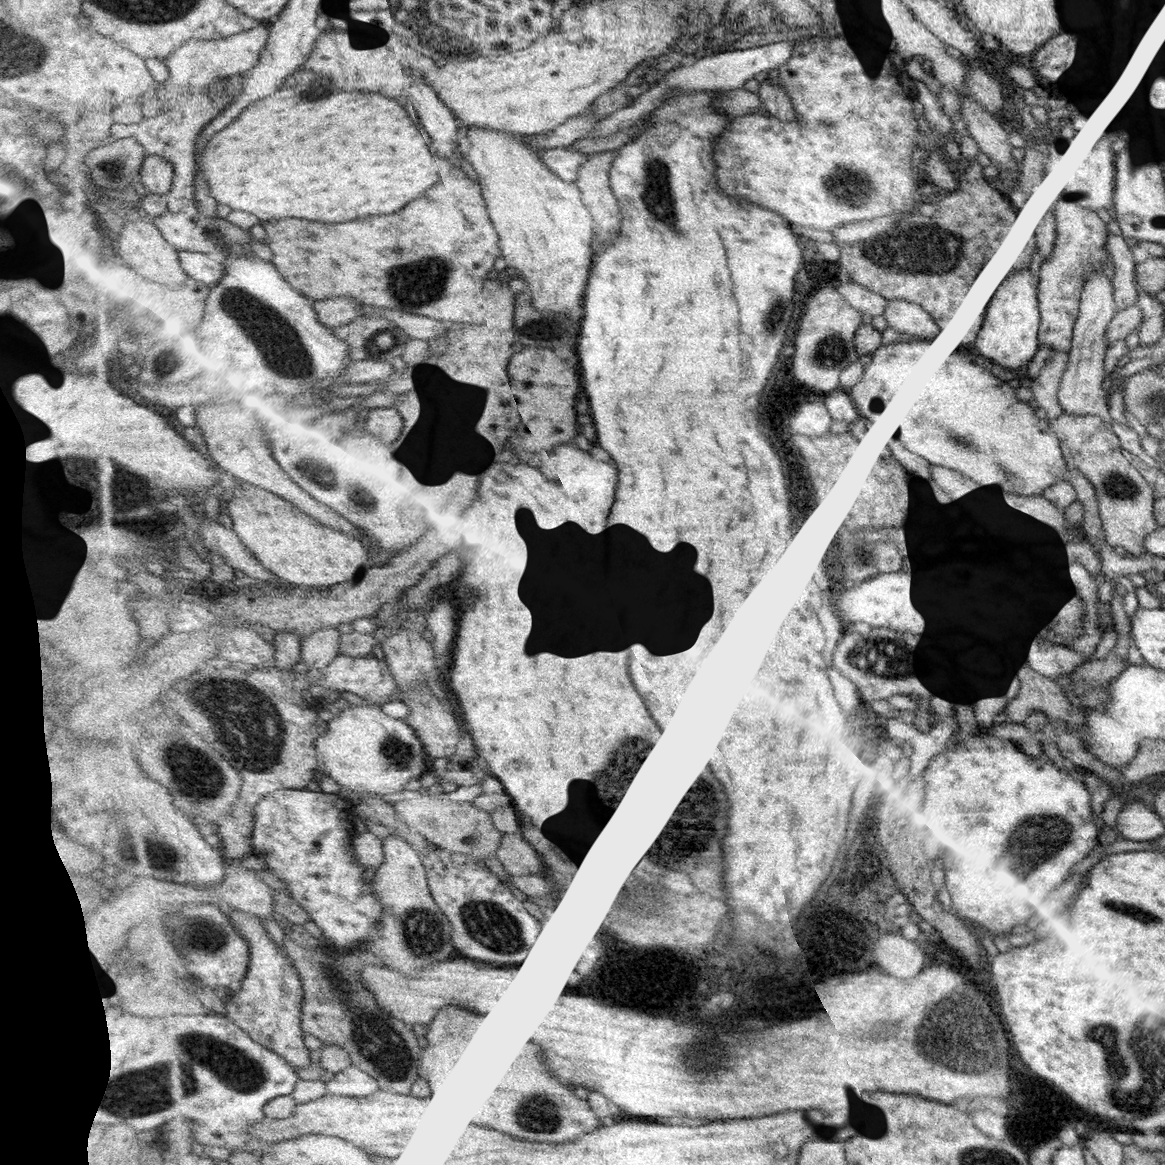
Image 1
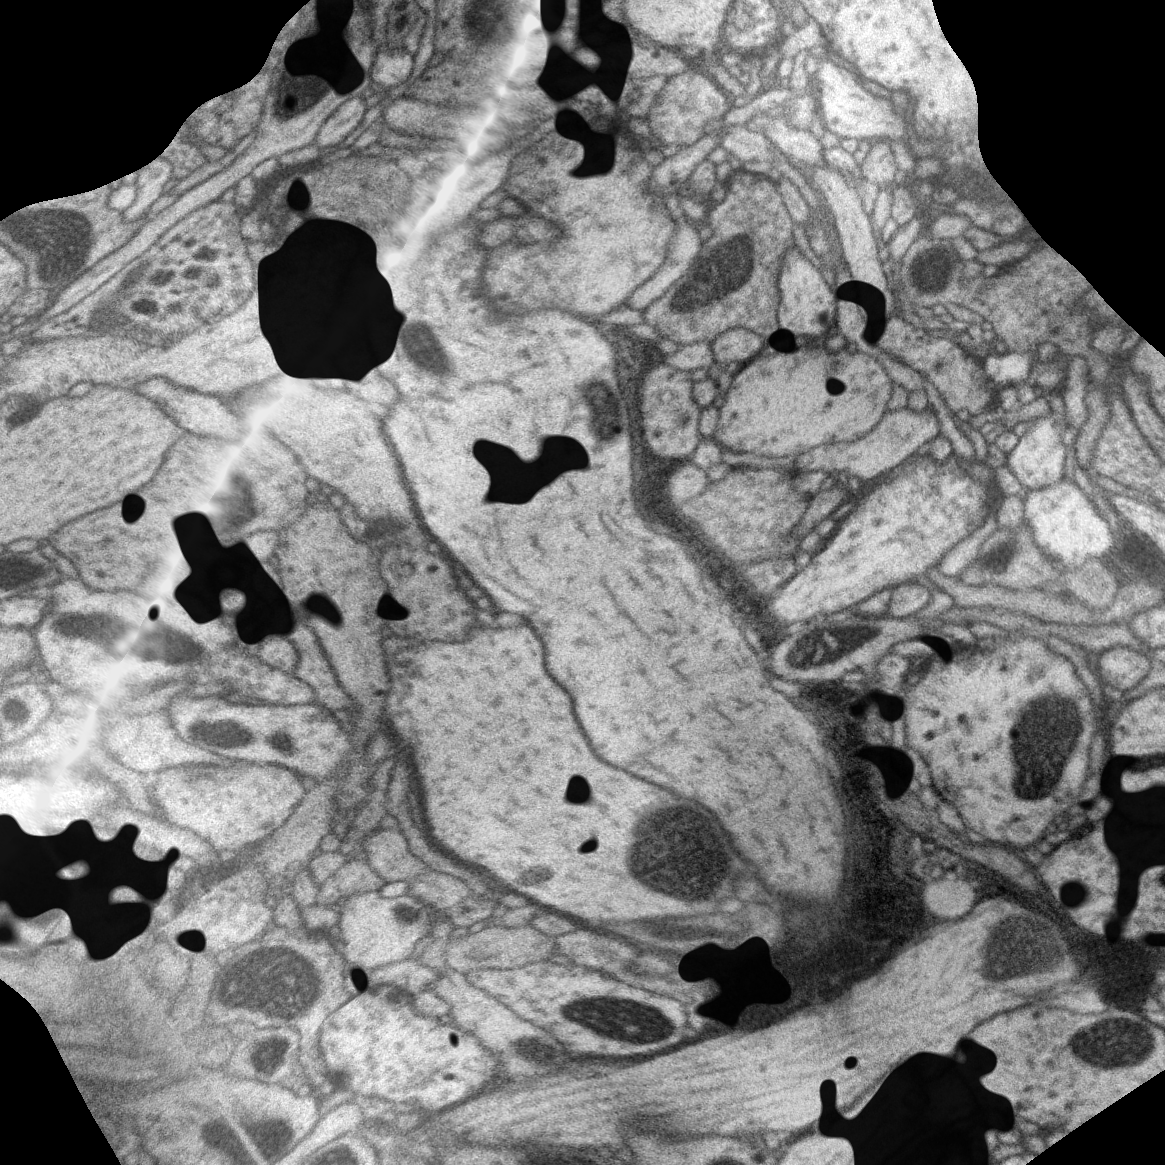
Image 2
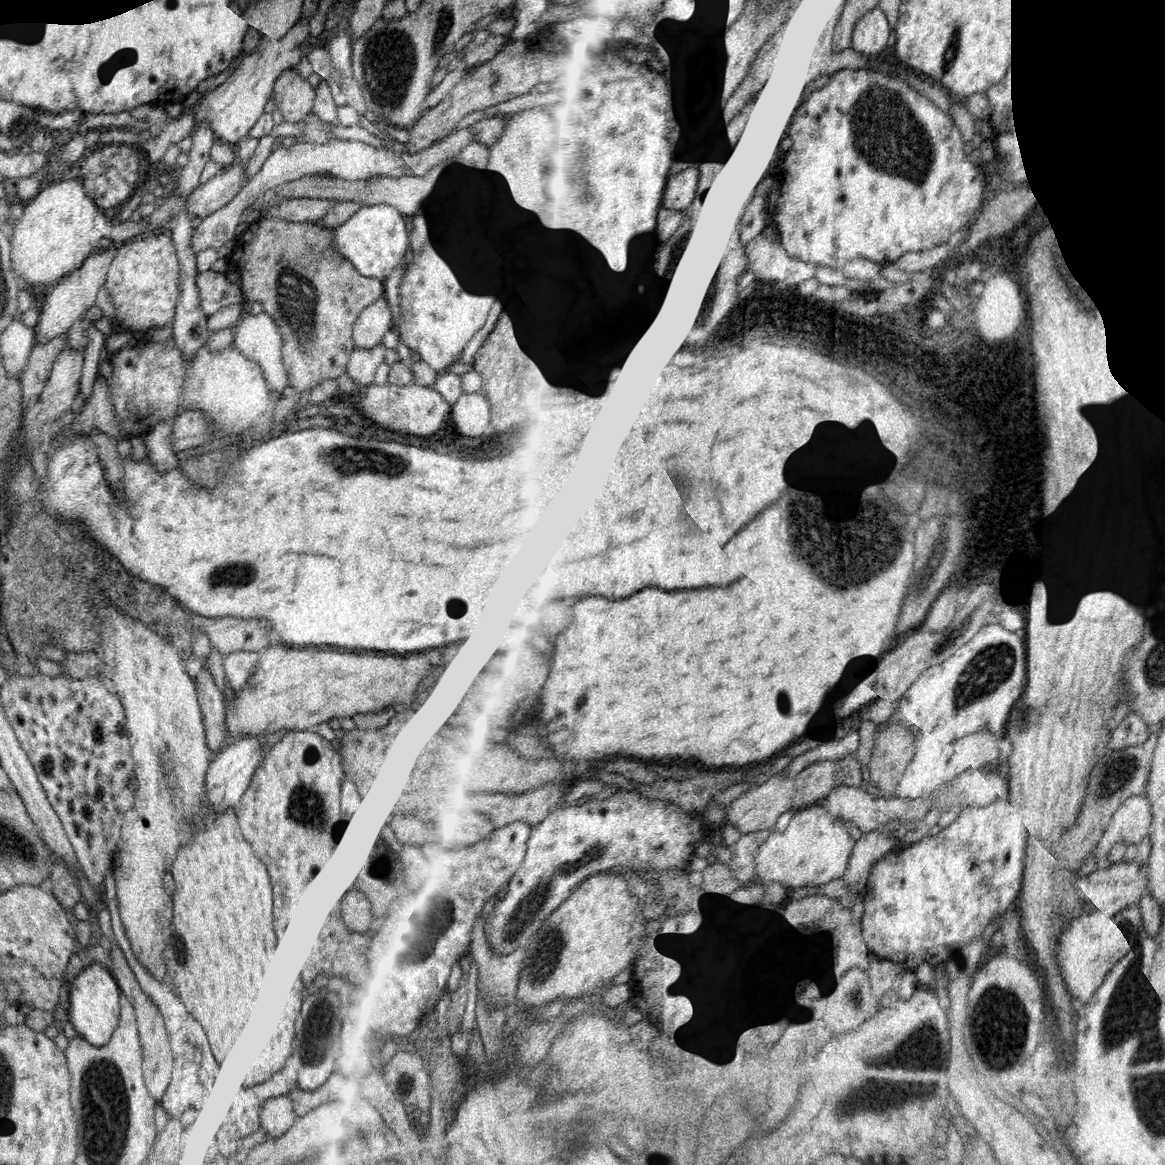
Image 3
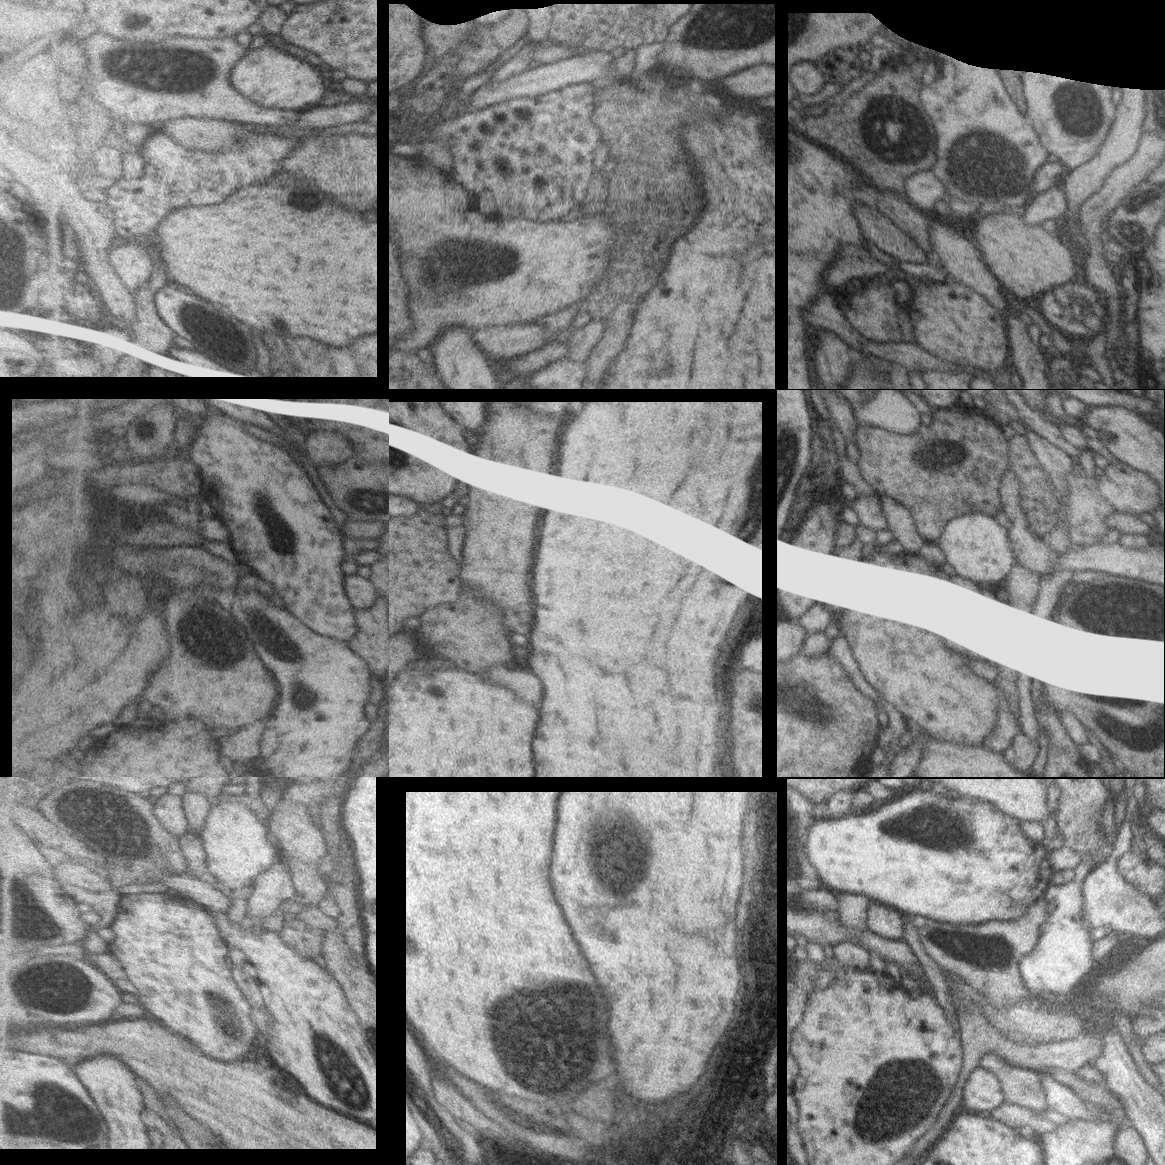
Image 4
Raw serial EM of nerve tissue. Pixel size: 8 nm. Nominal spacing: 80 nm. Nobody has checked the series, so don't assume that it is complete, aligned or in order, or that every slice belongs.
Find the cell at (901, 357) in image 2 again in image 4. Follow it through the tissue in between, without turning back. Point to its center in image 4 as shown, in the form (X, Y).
(1084, 812)

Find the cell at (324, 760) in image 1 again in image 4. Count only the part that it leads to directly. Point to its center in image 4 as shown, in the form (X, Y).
(239, 854)

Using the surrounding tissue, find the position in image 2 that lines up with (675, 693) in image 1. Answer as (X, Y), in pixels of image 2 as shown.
(678, 771)

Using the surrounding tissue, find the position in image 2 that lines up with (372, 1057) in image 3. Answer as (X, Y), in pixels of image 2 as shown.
(16, 657)

